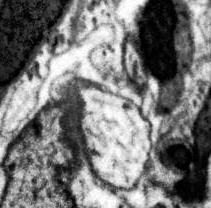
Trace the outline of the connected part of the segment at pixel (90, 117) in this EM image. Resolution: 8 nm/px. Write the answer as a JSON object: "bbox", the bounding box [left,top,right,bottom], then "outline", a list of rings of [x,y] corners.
{"bbox":[77,86,151,188],"outline":[[[95,86],[77,88],[81,98],[81,134],[89,152],[93,172],[113,188],[135,188],[139,178],[147,172],[149,162],[149,130],[151,124],[143,118],[141,110],[111,92],[103,92]]]}

